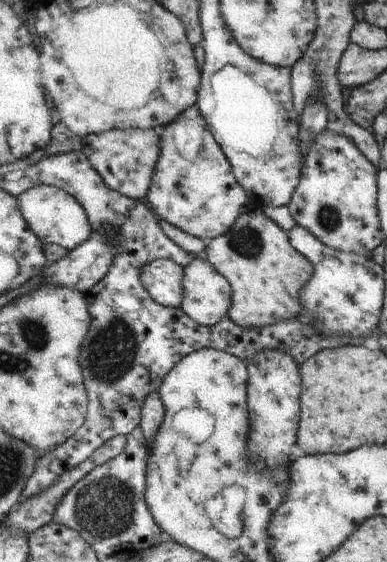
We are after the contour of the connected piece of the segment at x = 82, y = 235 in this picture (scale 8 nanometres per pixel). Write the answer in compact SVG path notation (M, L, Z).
M36 185L20 193L17 198L20 214L28 228L42 241L42 244L56 244L73 251L89 237L91 224L85 209L72 195L50 185Z

